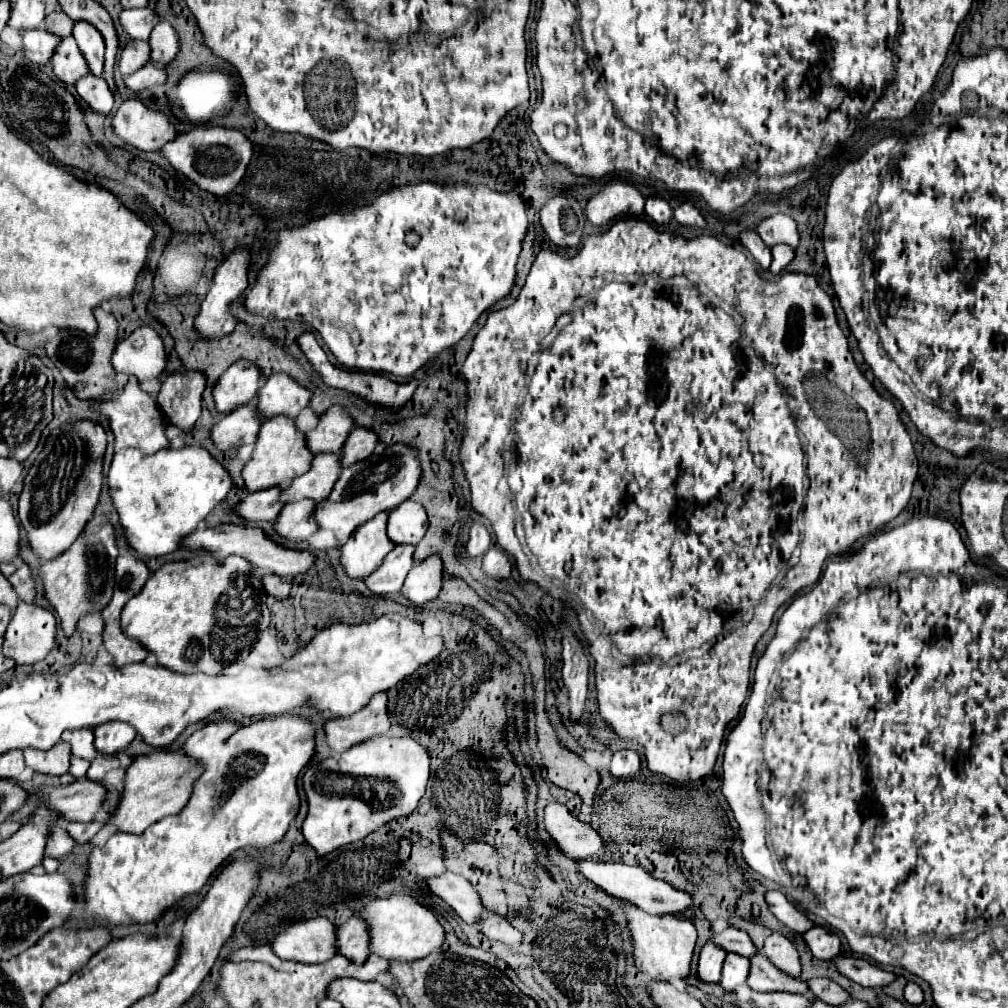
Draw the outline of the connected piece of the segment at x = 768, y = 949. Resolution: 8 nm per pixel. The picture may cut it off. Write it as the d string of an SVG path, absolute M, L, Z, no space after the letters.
M773 933L769 939L765 939L763 955L785 975L799 979L801 963L799 963L799 953L791 939L787 939L781 933Z

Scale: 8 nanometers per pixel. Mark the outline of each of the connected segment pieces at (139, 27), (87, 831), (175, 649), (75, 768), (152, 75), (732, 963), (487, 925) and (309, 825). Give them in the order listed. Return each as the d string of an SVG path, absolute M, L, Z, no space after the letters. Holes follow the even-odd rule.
M125 9L119 13L119 23L129 39L141 39L147 41L151 29L157 25L159 17L153 9Z
M89 821L89 823L67 823L65 825L65 831L69 833L69 835L73 835L73 839L75 839L75 843L89 843L91 841L91 837L99 831L103 827L103 823L99 823L99 821Z
M207 553L195 557L193 561L167 563L149 577L145 587L133 599L127 601L127 605L121 611L121 629L131 639L139 641L149 653L153 653L157 657L157 663L169 671L181 671L185 675L189 673L217 675L217 661L211 655L211 629L215 625L215 609L219 605L219 599L227 595L231 585L233 557L227 557L223 565L217 565L217 561Z
M71 757L71 767L69 767L69 773L71 773L75 779L85 777L87 769L89 769L89 761L79 759L79 757Z
M147 63L145 67L141 67L137 73L123 77L125 87L133 93L155 87L155 85L163 85L165 83L165 67L157 65L157 63Z
M727 953L721 973L721 987L725 991L733 991L737 985L747 981L747 975L749 975L749 959L735 953Z
M487 913L485 919L481 919L479 923L479 931L495 941L501 941L505 945L519 945L521 943L521 933L517 929L513 929L507 921L507 917L495 915L495 913Z
M373 737L365 743L353 745L339 759L311 763L303 771L301 781L309 805L301 833L305 843L321 859L343 845L367 837L387 821L411 813L425 795L429 781L429 755L425 747L409 737ZM363 779L375 779L377 783L371 787L361 783Z

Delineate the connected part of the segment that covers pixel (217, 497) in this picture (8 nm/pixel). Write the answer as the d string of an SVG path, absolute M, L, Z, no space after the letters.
M183 447L177 451L161 449L153 455L145 455L139 449L121 449L113 455L107 487L111 503L119 515L125 543L141 557L161 557L179 547L179 541L189 535L217 505L221 505L229 493L231 479L227 471L201 447Z

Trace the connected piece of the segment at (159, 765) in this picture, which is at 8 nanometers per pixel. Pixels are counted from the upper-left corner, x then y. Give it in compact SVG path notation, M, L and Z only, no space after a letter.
M157 749L149 755L135 757L135 761L125 769L123 795L107 823L115 825L119 833L141 835L149 825L157 823L167 815L177 815L185 807L191 797L193 781L199 775L201 767L183 753L169 753Z

